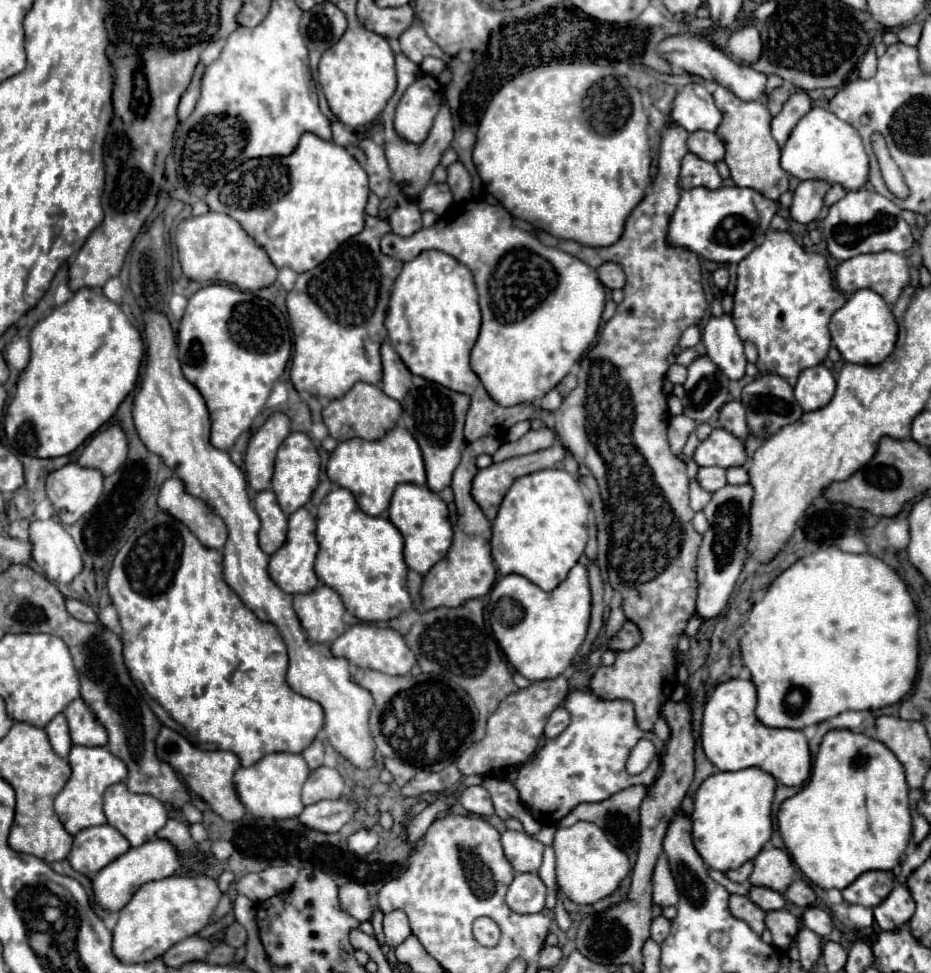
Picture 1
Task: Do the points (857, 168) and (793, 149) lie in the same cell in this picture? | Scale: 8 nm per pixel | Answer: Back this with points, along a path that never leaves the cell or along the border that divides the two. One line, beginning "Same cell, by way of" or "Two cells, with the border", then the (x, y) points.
Same cell, by way of (793, 151)

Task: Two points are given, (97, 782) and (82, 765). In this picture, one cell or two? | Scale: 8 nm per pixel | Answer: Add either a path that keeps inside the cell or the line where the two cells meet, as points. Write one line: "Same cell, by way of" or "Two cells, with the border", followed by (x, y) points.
Same cell, by way of (99, 780)

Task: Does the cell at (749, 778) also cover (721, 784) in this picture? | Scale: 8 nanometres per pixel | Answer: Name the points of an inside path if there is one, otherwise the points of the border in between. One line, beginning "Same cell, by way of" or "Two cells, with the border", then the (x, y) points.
Same cell, by way of (721, 787)

